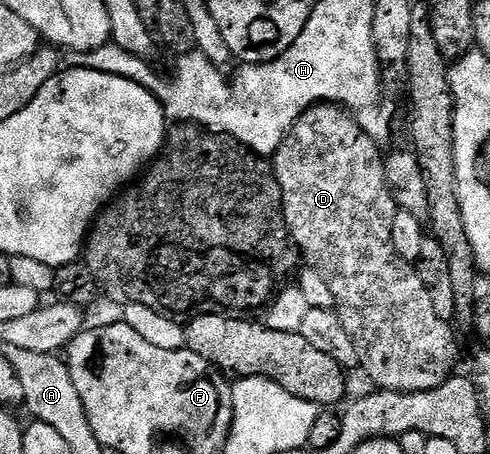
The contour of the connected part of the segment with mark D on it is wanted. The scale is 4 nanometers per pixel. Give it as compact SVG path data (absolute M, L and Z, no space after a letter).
M317 103L314 107L306 109L298 117L295 125L287 133L287 137L279 145L277 152L271 156L271 162L275 177L279 181L279 189L283 193L285 220L290 233L293 235L293 241L297 245L300 258L308 266L313 267L315 273L319 273L319 277L323 277L323 281L327 281L327 286L329 286L333 294L334 304L339 308L343 327L346 329L348 336L351 337L352 344L355 345L355 352L358 354L358 368L363 369L373 383L371 385L378 390L427 392L438 388L439 385L452 378L456 370L454 367L459 361L457 335L449 328L452 327L450 320L439 317L439 313L435 313L435 305L431 302L431 293L427 293L427 285L423 285L416 266L403 261L403 257L399 257L399 253L395 253L395 245L391 241L391 225L395 225L395 213L399 208L387 181L387 173L385 172L386 156L381 155L381 151L377 147L380 147L378 140L372 139L344 107L338 107L335 103Z

